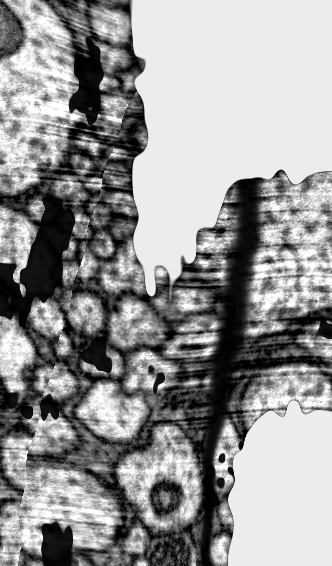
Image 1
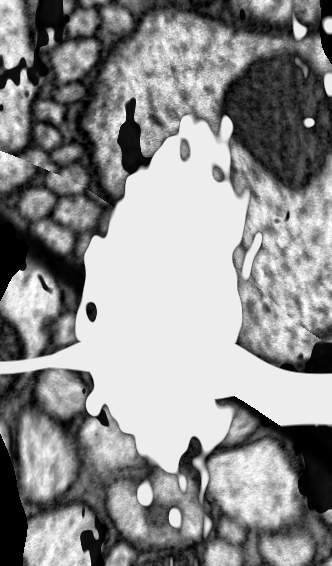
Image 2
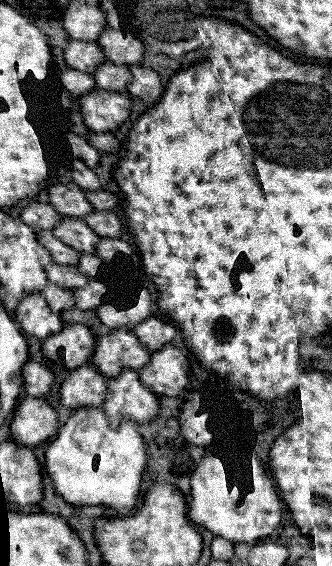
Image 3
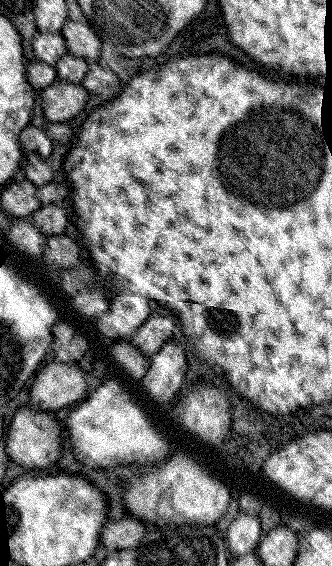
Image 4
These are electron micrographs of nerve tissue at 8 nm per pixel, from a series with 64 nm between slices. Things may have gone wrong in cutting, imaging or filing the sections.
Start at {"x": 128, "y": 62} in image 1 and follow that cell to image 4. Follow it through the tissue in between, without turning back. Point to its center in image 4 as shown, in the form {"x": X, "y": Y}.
{"x": 48, "y": 49}

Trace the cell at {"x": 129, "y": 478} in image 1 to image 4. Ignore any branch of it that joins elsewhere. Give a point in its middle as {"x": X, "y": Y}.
{"x": 188, "y": 488}

